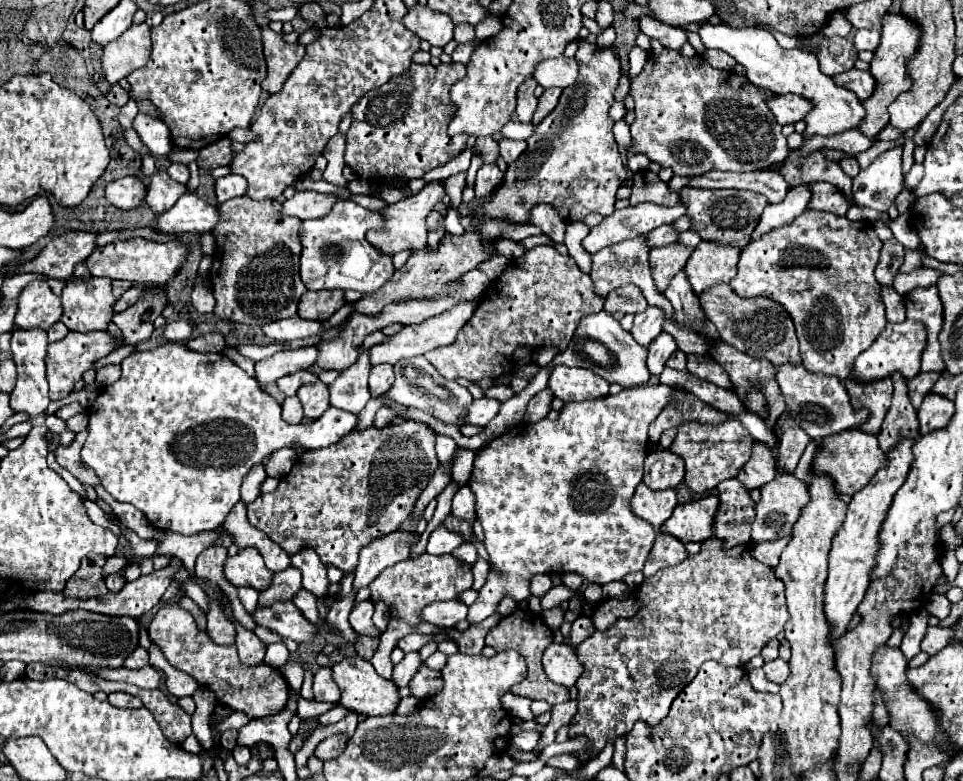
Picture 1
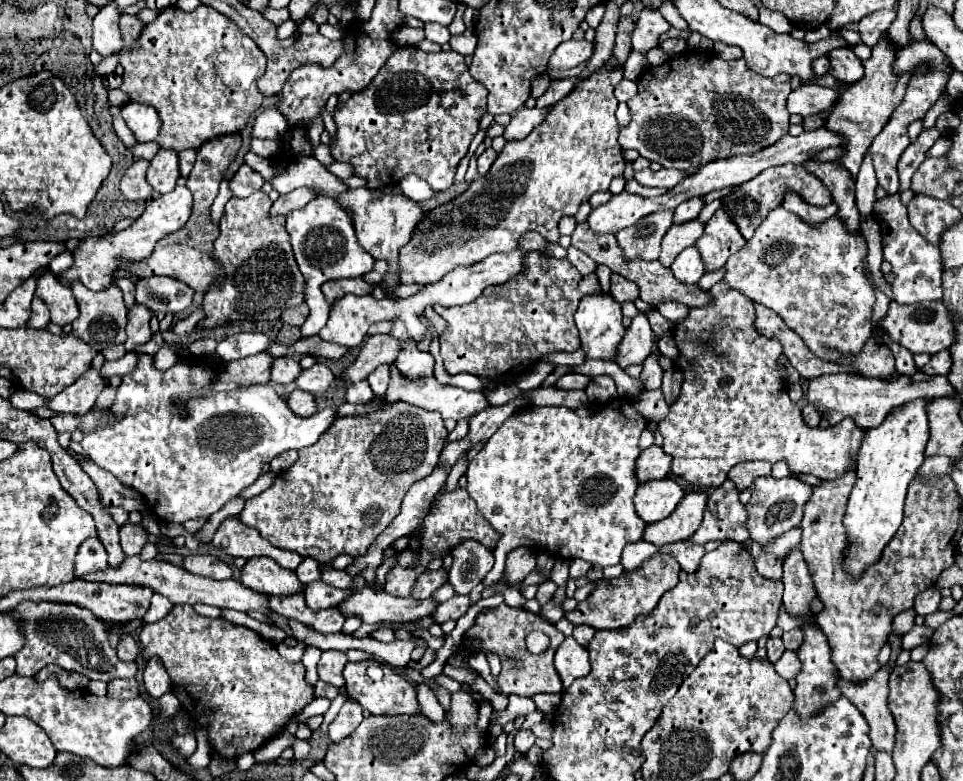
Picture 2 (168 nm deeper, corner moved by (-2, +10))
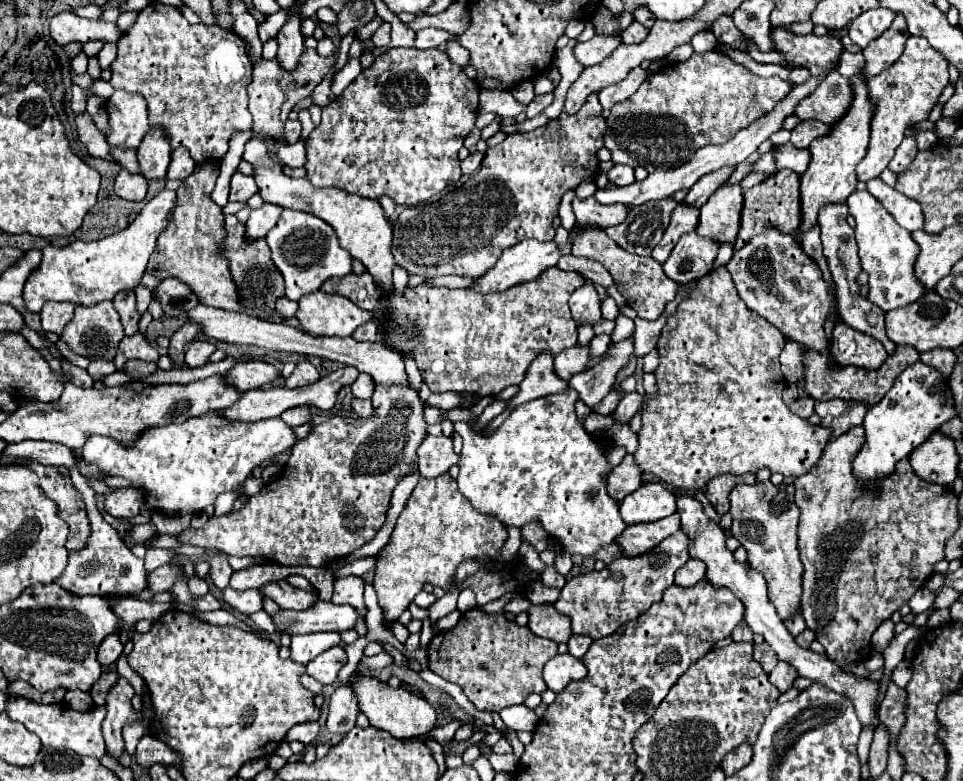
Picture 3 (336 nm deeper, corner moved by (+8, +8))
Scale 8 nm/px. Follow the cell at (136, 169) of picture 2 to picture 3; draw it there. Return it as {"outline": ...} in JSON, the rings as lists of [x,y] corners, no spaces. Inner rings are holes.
{"outline":[[[122,169],[116,177],[116,195],[126,199],[126,201],[142,201],[146,197],[146,191],[148,191],[148,183],[146,179],[138,173],[130,173],[126,169]]]}

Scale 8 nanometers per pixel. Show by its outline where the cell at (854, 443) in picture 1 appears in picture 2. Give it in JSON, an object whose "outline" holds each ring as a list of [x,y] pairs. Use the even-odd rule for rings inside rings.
{"outline":[[[722,281],[710,291],[714,303],[690,309],[692,315],[674,329],[674,339],[680,349],[676,365],[684,371],[684,385],[680,397],[670,407],[668,417],[658,427],[664,435],[662,449],[672,455],[672,473],[698,487],[718,487],[726,481],[726,475],[734,465],[756,459],[766,459],[770,463],[784,459],[792,473],[810,473],[820,479],[840,479],[848,469],[854,469],[864,429],[860,429],[850,417],[834,427],[808,429],[798,405],[790,401],[788,385],[780,379],[776,367],[776,359],[782,355],[780,343],[776,339],[764,339],[754,331],[752,301]]]}

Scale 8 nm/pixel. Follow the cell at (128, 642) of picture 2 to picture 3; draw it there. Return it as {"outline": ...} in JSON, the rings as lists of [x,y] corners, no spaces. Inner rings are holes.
{"outline":[[[110,633],[108,637],[104,637],[104,641],[98,647],[98,663],[102,667],[108,667],[112,663],[118,661],[118,657],[122,655],[122,643],[118,639],[118,633]]]}

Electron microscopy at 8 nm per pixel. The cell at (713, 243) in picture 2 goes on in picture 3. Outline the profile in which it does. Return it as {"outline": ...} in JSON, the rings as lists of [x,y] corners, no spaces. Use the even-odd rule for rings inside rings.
{"outline":[[[740,185],[718,187],[700,207],[700,223],[696,231],[704,237],[718,237],[722,243],[736,239],[740,229],[742,203],[744,197]]]}

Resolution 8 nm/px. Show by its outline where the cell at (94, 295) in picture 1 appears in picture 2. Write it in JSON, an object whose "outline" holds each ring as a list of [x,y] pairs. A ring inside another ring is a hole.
{"outline":[[[74,281],[74,283],[70,283],[70,291],[80,309],[78,319],[72,323],[74,335],[80,335],[80,339],[84,339],[88,345],[92,345],[98,351],[102,351],[114,343],[124,343],[124,339],[126,339],[126,333],[124,333],[126,305],[122,301],[122,291],[116,287],[116,283],[108,285],[102,291],[90,291],[80,281]]]}

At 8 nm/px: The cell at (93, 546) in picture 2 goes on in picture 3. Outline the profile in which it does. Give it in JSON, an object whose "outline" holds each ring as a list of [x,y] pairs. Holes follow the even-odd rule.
{"outline":[[[16,459],[18,465],[26,465],[40,479],[40,489],[58,505],[58,515],[68,523],[70,537],[66,541],[66,549],[72,553],[74,549],[82,549],[86,537],[90,535],[90,521],[86,513],[86,503],[80,491],[72,485],[70,477],[62,475],[56,467],[40,465],[34,459]]]}

